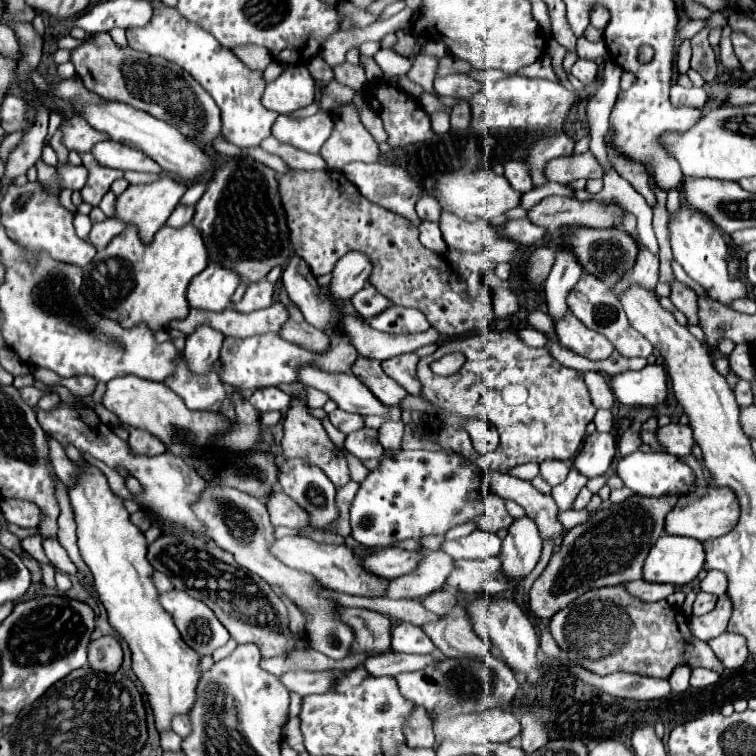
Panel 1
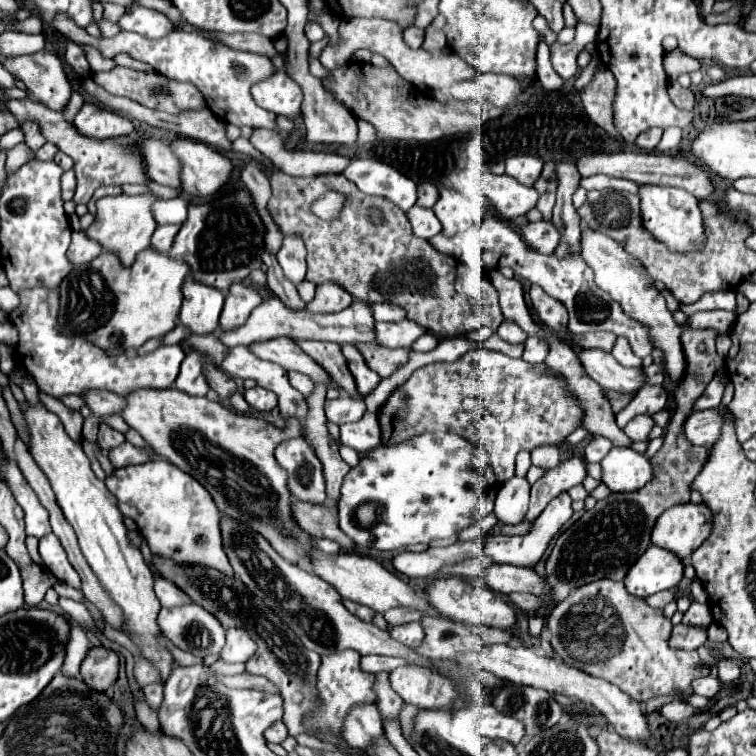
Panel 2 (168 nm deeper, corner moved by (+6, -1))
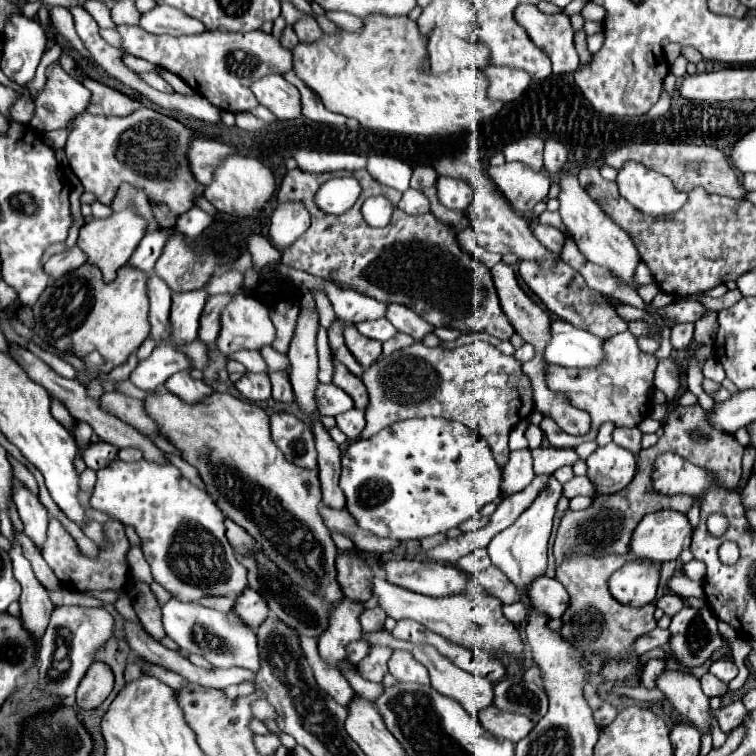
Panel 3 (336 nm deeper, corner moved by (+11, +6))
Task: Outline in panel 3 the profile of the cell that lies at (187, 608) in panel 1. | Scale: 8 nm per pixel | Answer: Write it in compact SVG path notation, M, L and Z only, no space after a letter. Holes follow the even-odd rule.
M171 598L167 604L163 604L163 628L167 636L179 644L179 648L183 648L189 654L195 652L205 656L217 668L239 666L251 672L257 672L259 668L255 632L243 628L243 624L239 624L239 620L233 614L225 614L193 602L179 602Z

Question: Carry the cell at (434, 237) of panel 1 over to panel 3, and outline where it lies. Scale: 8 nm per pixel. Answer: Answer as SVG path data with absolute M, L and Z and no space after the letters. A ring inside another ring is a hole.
M413 188L405 190L403 192L403 198L399 202L399 208L411 216L417 216L417 214L427 214L431 212L431 202L429 198L423 194L423 192L417 192Z

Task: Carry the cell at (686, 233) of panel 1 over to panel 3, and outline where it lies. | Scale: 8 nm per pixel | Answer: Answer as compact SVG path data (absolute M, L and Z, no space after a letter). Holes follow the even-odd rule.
M625 164L619 170L617 186L621 196L651 218L665 218L687 204L687 194L675 190L667 176L645 168L643 164Z

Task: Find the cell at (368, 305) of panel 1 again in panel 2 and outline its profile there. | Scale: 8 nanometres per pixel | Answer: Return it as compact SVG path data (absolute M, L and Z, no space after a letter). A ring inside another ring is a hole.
M372 303L372 313L376 321L402 321L406 319L406 311L400 309L398 305L390 303Z

